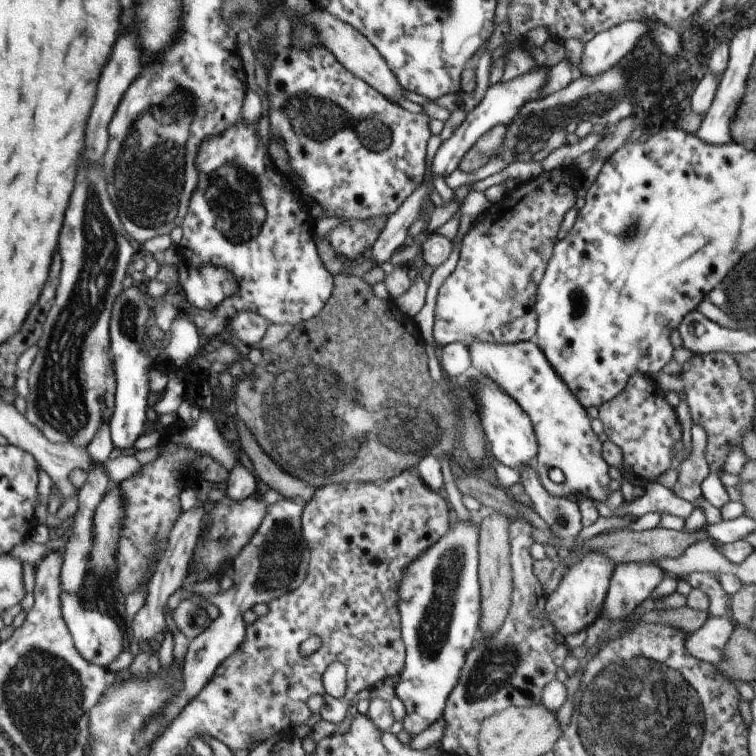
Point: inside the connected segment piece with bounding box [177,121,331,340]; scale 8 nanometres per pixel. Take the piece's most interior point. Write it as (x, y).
(236, 221)

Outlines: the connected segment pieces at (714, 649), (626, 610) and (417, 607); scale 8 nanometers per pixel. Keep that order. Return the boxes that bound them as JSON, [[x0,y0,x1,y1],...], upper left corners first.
[[683,617,735,666],[602,562,665,622],[395,513,479,737]]

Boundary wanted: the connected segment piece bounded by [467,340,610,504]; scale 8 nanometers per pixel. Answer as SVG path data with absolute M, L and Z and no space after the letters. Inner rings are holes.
M473 342L467 348L473 368L494 382L501 392L506 392L530 418L538 440L534 467L543 489L551 496L584 495L605 504L610 495L610 479L607 476L608 466L601 458L601 443L590 428L590 419L587 418L583 406L555 374L535 342ZM552 468L558 468L563 473L561 483L554 484L549 480L547 472Z

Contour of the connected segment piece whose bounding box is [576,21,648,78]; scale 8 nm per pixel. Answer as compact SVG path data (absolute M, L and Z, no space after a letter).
M626 21L599 32L594 39L583 44L583 52L578 64L579 77L593 78L601 72L613 68L627 52L638 46L639 38L648 32L639 21Z

